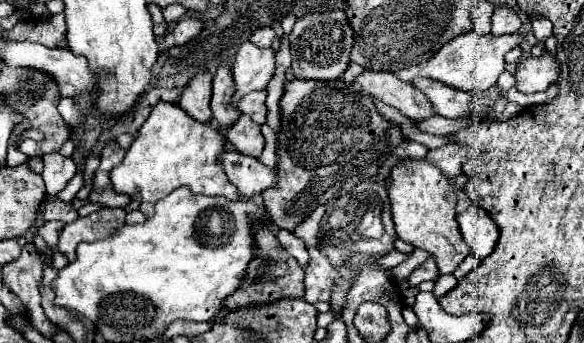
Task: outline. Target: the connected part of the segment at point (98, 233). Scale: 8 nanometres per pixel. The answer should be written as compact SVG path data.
M101 208L85 218L77 218L73 224L67 224L59 238L59 252L75 260L75 248L79 242L95 242L111 236L117 228L125 224L125 212L121 208Z

